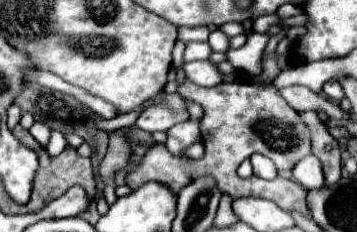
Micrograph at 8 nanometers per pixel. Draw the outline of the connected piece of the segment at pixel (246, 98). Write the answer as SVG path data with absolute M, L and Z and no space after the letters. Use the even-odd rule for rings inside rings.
M183 80L177 92L183 98L189 98L203 106L205 116L201 118L201 136L205 144L205 156L199 160L181 160L171 156L171 152L163 144L153 144L141 164L127 174L125 182L131 190L139 188L147 180L159 180L173 188L173 192L179 192L183 184L189 184L195 180L195 176L215 176L221 192L231 194L231 198L239 196L259 196L273 200L279 208L287 212L301 212L309 216L305 206L307 190L293 180L277 176L275 180L263 180L259 176L251 176L247 180L237 176L239 164L249 158L251 154L259 152L267 158L271 158L277 166L277 170L293 170L293 166L303 158L311 154L311 138L305 122L301 120L301 114L293 110L273 86L257 86L247 82L223 82L219 86L203 88L193 84L191 80ZM271 146L271 148L269 148Z

